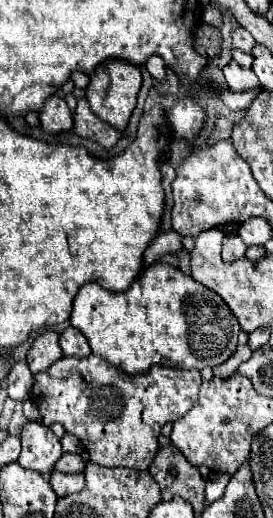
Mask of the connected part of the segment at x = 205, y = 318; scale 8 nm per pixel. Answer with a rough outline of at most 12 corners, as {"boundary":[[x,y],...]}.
{"boundary":[[168,264],[94,282],[70,324],[126,374],[216,368],[236,316]]}

